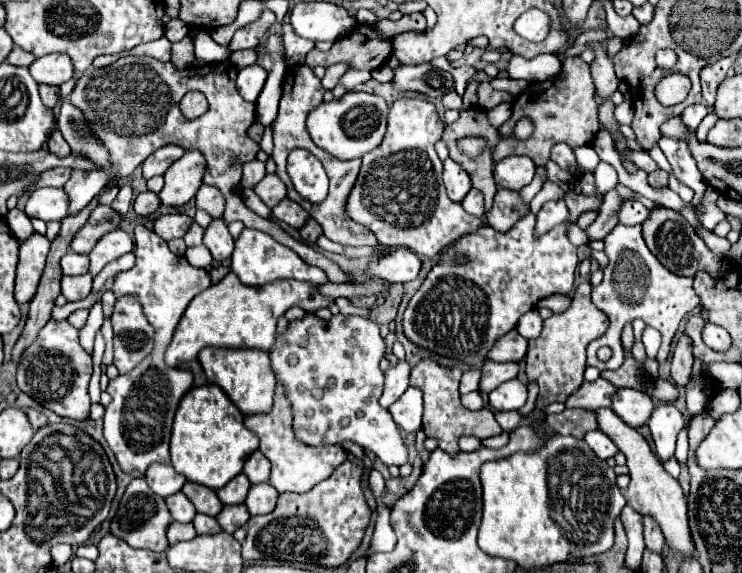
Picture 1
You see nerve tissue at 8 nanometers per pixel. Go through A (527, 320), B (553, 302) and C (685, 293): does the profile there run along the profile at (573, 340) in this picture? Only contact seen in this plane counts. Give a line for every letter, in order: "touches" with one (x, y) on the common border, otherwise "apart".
A: touches (540, 333)
B: touches (565, 310)
C: touches (606, 329)

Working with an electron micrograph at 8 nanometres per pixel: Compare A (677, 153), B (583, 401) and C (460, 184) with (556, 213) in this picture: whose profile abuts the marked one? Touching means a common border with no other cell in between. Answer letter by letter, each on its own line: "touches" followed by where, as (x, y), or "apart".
A: apart
B: apart
C: apart

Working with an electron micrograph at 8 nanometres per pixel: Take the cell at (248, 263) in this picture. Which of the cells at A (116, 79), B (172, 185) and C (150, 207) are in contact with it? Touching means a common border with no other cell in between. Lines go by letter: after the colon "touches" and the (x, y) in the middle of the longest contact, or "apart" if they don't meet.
A: touches (291, 249)
B: apart
C: apart

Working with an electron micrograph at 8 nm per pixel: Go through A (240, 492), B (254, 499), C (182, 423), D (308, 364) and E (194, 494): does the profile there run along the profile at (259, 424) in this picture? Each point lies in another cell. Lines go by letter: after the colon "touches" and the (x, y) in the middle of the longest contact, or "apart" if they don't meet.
A: apart
B: touches (273, 487)
C: touches (251, 431)
D: touches (292, 425)
E: apart

